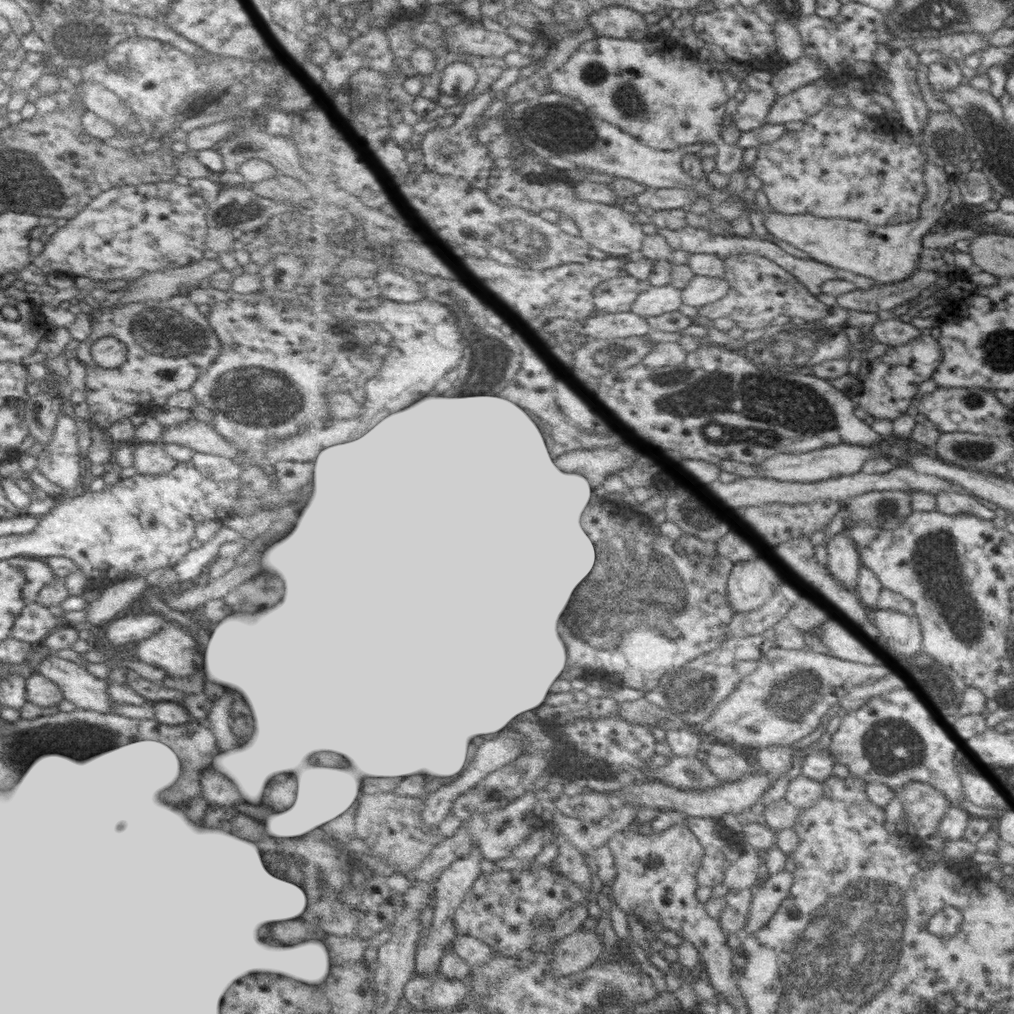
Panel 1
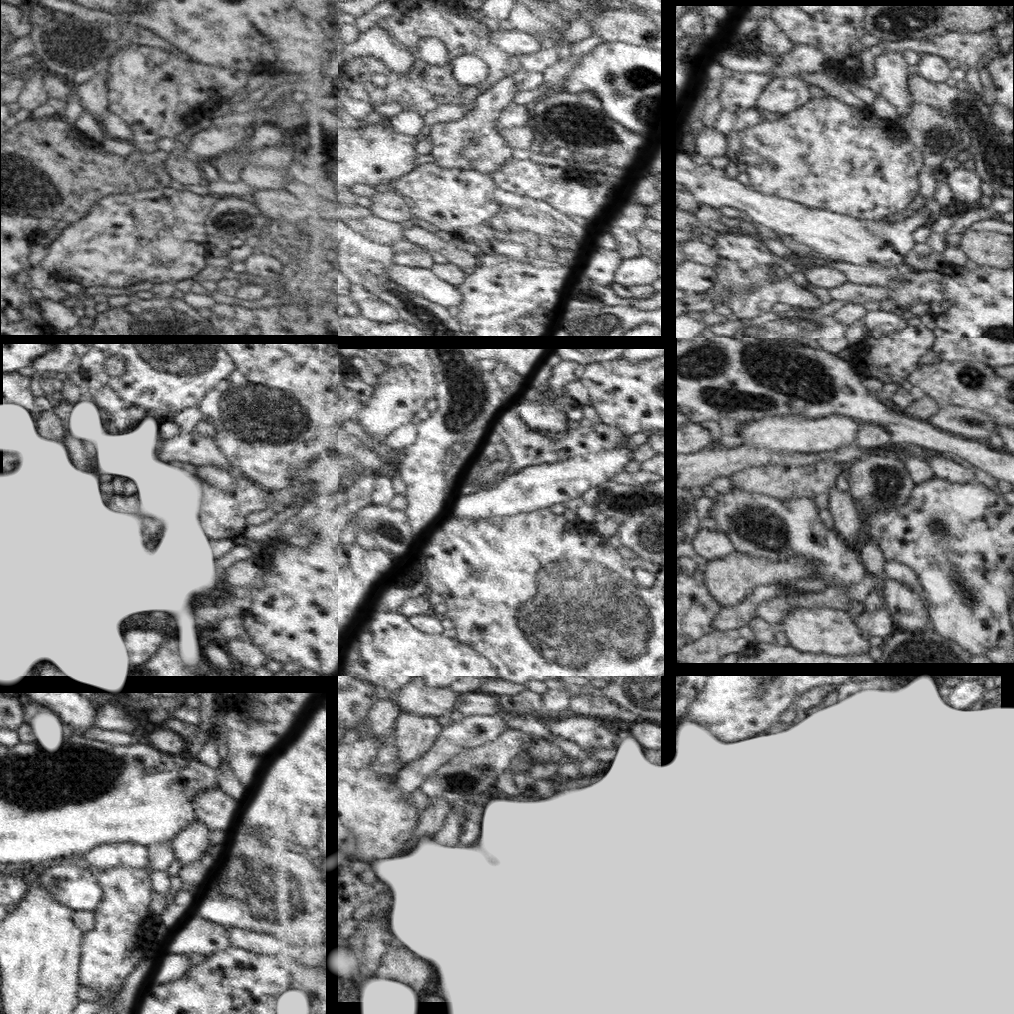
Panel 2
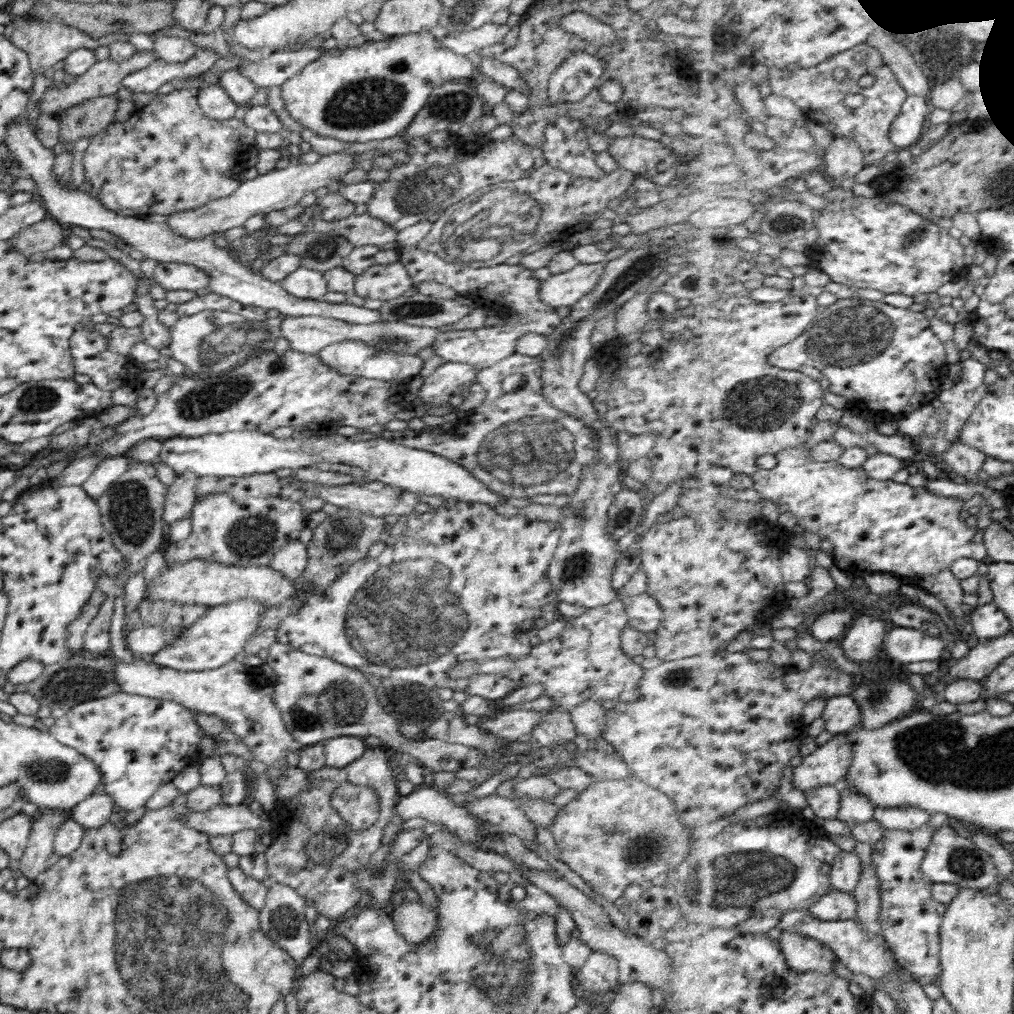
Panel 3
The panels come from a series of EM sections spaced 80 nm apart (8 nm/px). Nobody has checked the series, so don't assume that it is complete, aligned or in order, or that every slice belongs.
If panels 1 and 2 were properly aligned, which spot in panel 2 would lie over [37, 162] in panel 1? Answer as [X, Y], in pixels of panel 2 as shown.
[35, 164]

